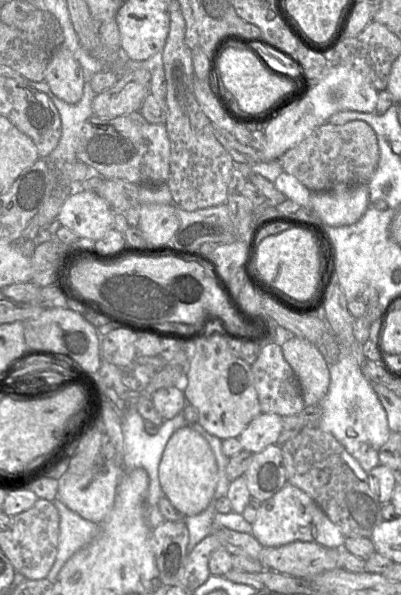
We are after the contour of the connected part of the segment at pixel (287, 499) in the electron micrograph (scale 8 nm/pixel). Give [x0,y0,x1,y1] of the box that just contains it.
[252,482,346,548]

